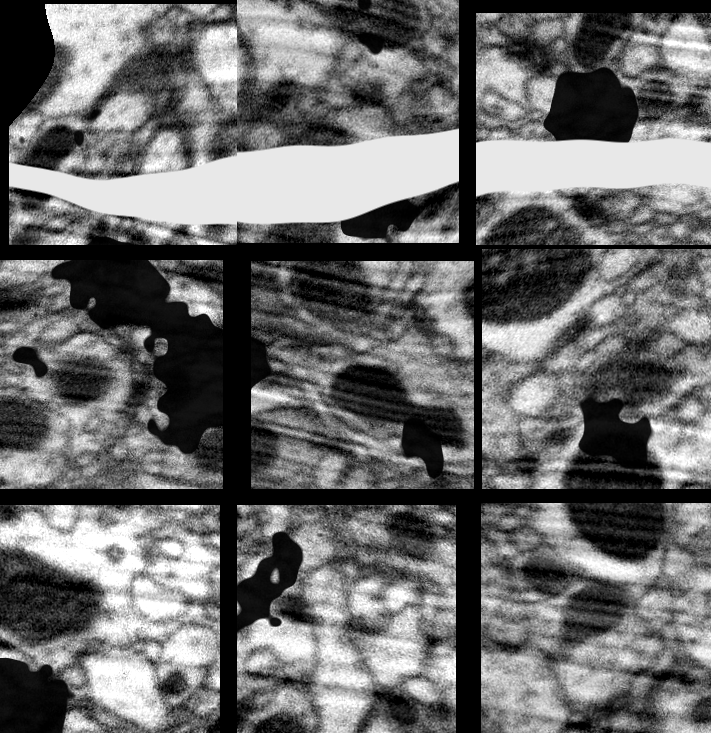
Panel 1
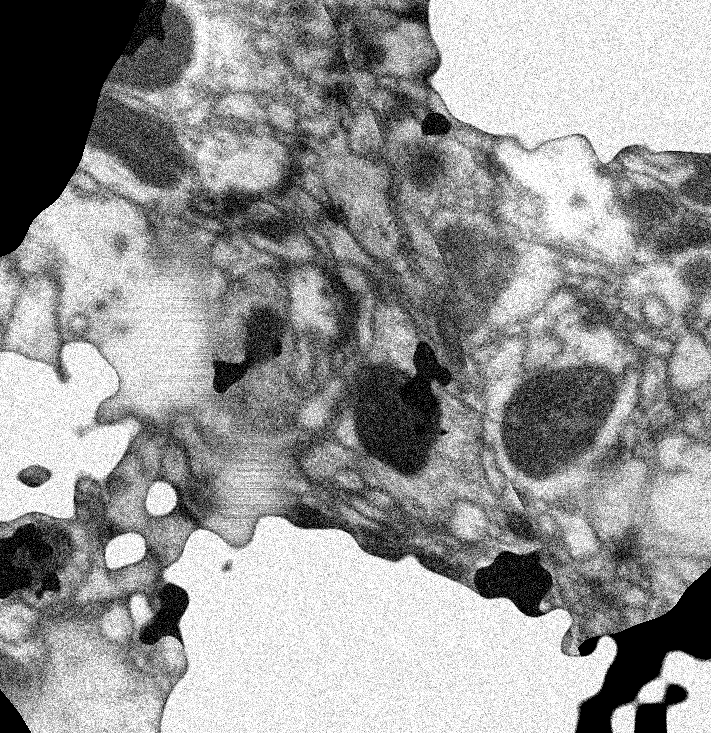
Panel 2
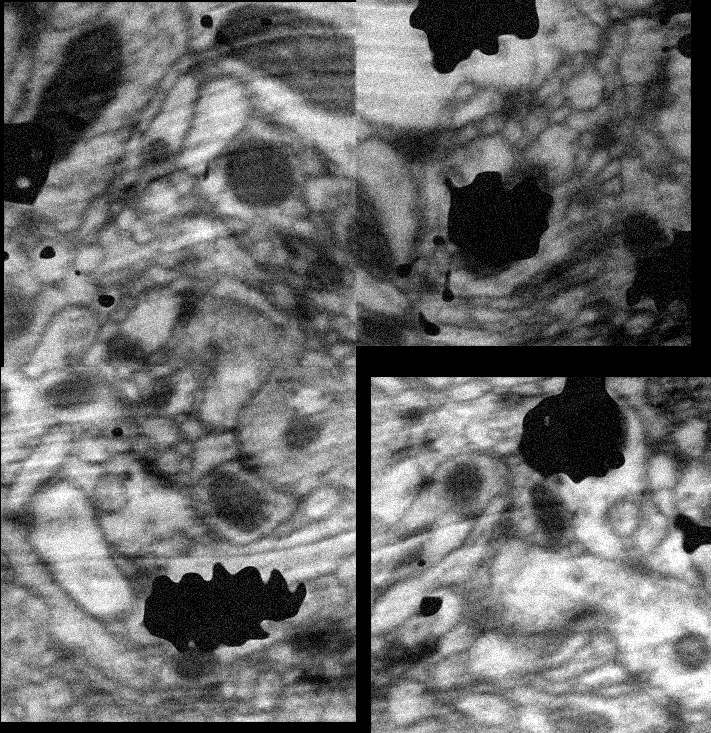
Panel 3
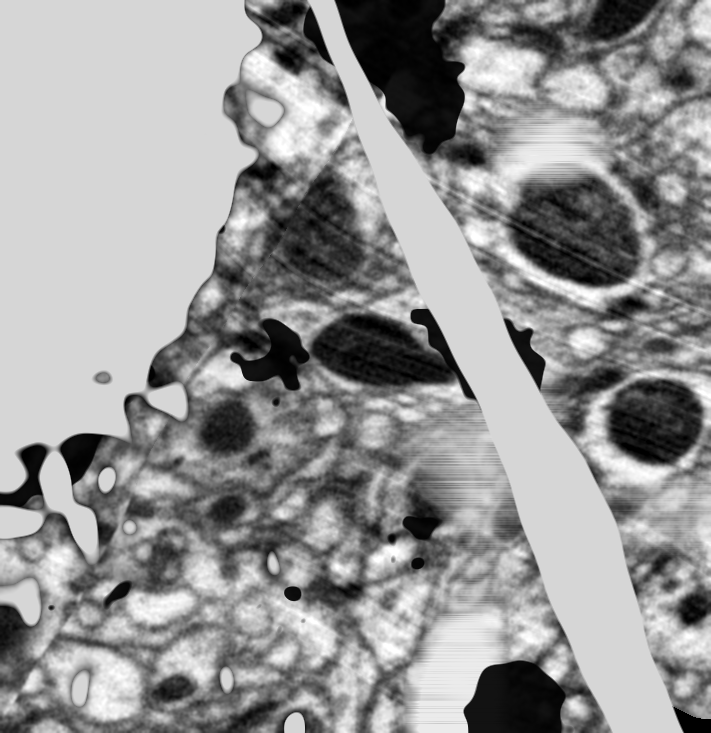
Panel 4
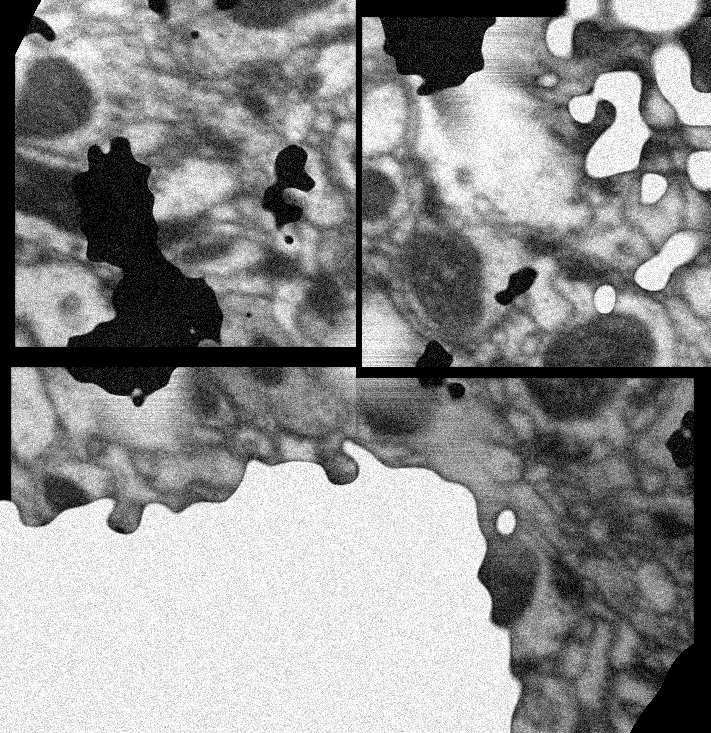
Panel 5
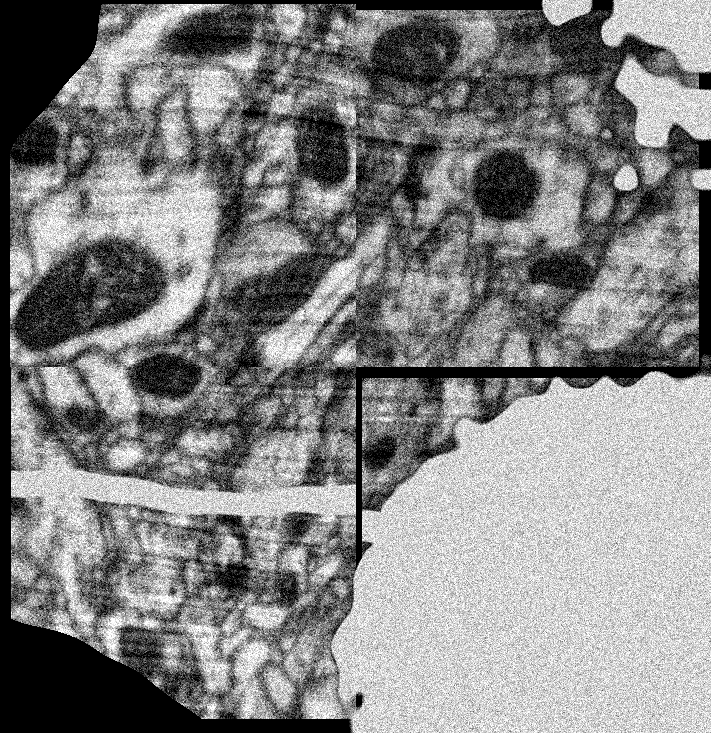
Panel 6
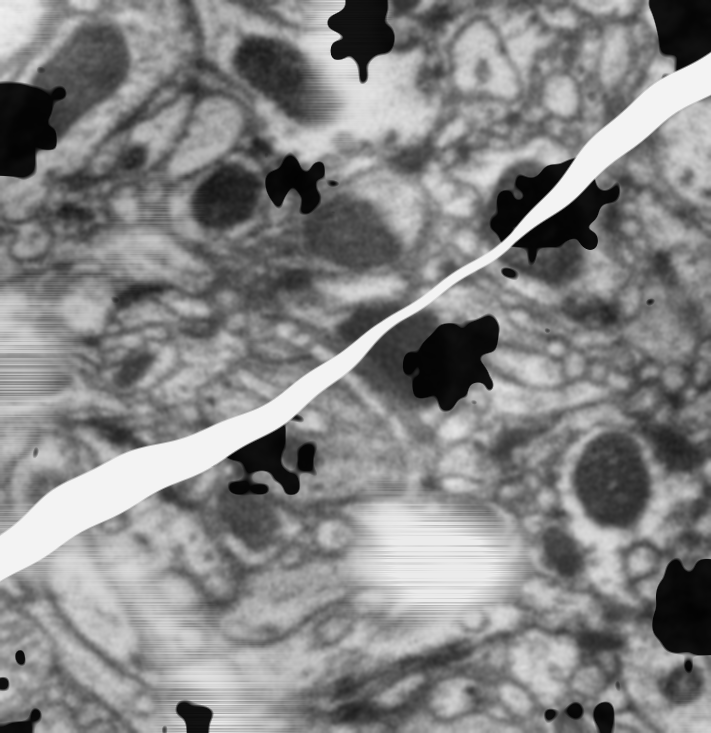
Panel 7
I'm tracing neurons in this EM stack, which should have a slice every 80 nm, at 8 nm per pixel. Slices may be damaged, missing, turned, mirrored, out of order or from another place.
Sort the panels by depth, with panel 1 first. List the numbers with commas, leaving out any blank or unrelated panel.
1, 4, 2, 5, 7, 3, 6

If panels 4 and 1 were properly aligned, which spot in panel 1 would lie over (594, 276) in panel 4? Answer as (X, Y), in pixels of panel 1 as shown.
(536, 305)

